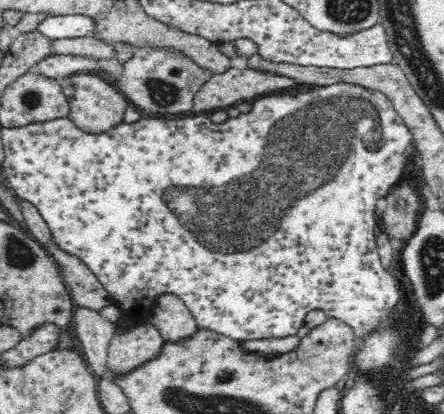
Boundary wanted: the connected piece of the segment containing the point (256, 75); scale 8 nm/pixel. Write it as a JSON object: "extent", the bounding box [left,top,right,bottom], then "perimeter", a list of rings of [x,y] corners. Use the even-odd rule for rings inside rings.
{"extent":[192,68,299,114],"perimeter":[[[230,68],[228,71],[213,74],[212,77],[200,87],[196,95],[194,95],[192,109],[198,113],[210,114],[218,111],[219,108],[235,106],[242,101],[251,102],[261,96],[280,93],[282,89],[294,89],[294,87],[298,85],[299,82],[286,76],[252,68]]]}

